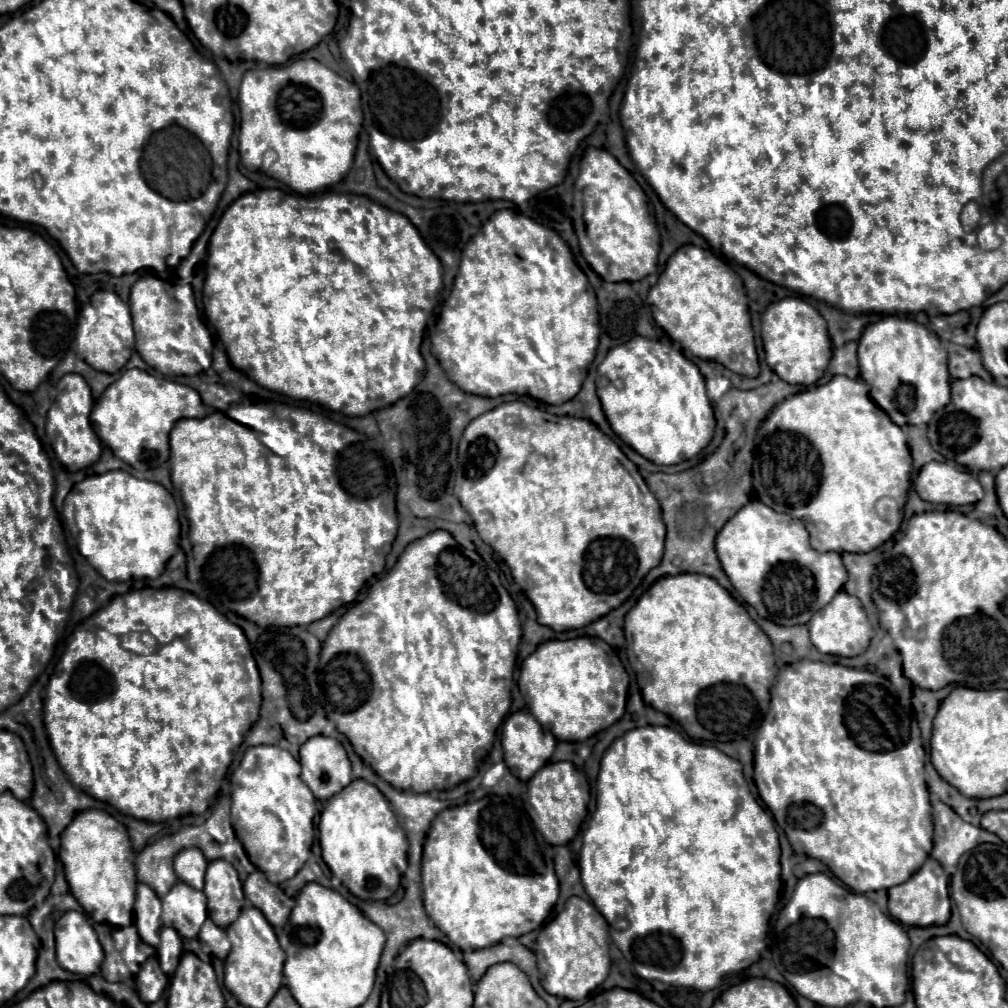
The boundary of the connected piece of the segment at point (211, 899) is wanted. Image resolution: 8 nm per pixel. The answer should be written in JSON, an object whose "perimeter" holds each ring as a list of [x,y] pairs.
{"perimeter":[[[226,860],[208,864],[204,894],[208,898],[208,916],[220,928],[232,924],[244,906],[243,883],[234,866]]]}

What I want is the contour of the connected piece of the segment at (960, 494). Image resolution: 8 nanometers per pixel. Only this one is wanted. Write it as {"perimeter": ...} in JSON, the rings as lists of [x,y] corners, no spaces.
{"perimeter":[[[928,462],[922,466],[914,490],[926,502],[950,506],[974,504],[984,496],[980,482],[970,472],[958,470],[946,462]]]}

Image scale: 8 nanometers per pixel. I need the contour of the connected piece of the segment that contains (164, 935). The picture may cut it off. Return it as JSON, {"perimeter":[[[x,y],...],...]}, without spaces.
{"perimeter":[[[162,928],[160,932],[160,946],[158,946],[158,960],[160,966],[164,968],[164,972],[168,976],[172,976],[172,972],[176,970],[176,964],[180,962],[182,956],[182,938],[174,928]]]}

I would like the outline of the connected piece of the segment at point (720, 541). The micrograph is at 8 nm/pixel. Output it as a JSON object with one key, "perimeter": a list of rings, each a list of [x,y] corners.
{"perimeter":[[[760,500],[748,502],[724,524],[716,536],[716,554],[742,600],[780,626],[806,624],[848,580],[838,552],[812,550],[800,520],[778,514]]]}

